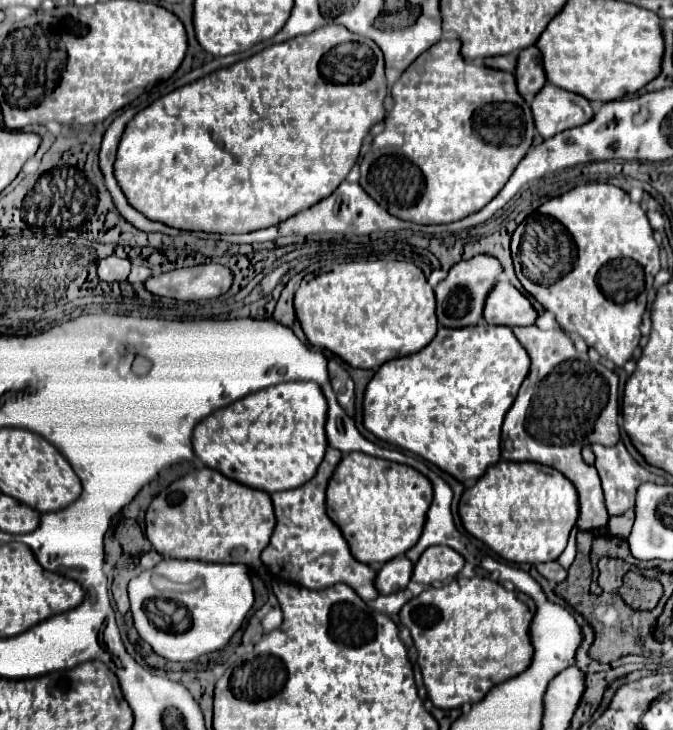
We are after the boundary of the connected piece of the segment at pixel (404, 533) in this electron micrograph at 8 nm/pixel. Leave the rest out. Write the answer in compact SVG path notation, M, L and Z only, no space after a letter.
M363 453L345 455L327 489L327 515L339 525L353 557L361 563L385 563L407 553L421 537L431 503L433 485L425 475L407 465Z

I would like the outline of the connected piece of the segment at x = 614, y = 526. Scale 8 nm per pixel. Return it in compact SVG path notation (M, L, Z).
M635 509L627 511L623 517L611 517L609 519L609 529L611 529L611 535L617 535L617 537L627 537L629 531L631 531L631 523L635 519Z

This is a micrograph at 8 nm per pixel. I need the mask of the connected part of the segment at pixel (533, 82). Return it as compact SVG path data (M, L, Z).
M535 45L519 53L515 77L517 77L517 89L527 103L531 103L535 95L545 87L547 79L545 79L545 71L541 63L541 51Z

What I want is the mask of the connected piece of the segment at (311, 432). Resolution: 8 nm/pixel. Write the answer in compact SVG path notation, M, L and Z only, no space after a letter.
M313 381L273 385L203 419L193 431L193 451L211 469L265 493L295 489L315 475L327 451L327 399Z

